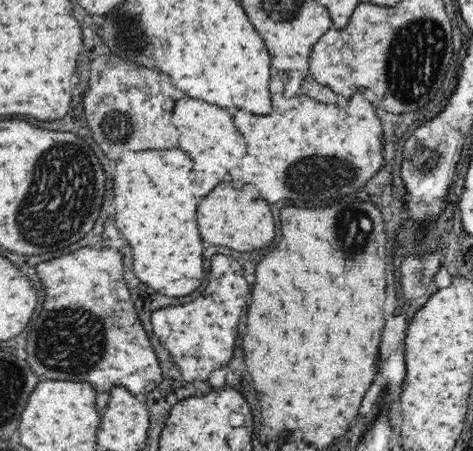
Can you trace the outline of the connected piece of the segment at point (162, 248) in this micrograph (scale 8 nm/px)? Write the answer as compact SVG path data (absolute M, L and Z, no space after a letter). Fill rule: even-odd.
M162 150L162 152L126 152L118 164L114 174L114 224L120 234L132 246L132 264L134 274L140 282L154 288L166 296L188 296L194 292L204 278L202 272L202 240L196 224L196 206L194 192L184 172L192 170L192 160L182 150Z

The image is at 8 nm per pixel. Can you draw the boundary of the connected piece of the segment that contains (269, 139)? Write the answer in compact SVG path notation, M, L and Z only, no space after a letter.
M272 94L272 112L268 116L254 116L244 110L234 110L234 126L246 136L248 154L242 158L240 166L230 170L230 184L240 188L242 184L256 184L262 190L262 198L268 202L292 200L312 206L328 206L342 198L344 194L362 188L382 166L382 126L370 101L358 102L354 96L344 108L336 106L338 100L319 101L308 95L298 98L284 98L282 94Z

